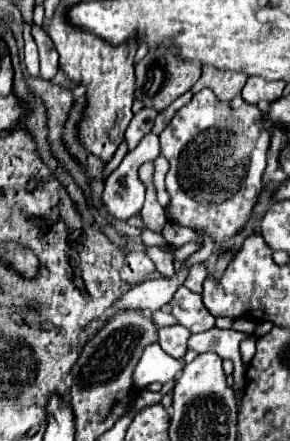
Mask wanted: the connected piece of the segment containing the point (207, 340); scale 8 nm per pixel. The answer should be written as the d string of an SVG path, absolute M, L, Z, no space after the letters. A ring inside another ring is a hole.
M213 327L207 330L205 334L193 334L189 338L189 342L187 342L187 346L189 348L193 346L191 350L197 350L197 354L201 354L201 352L215 352L221 358L229 358L233 362L234 374L237 375L233 375L234 382L232 388L237 392L239 405L245 387L245 370L239 347L241 342L249 336L237 330ZM191 340L193 340L193 344L191 344Z

